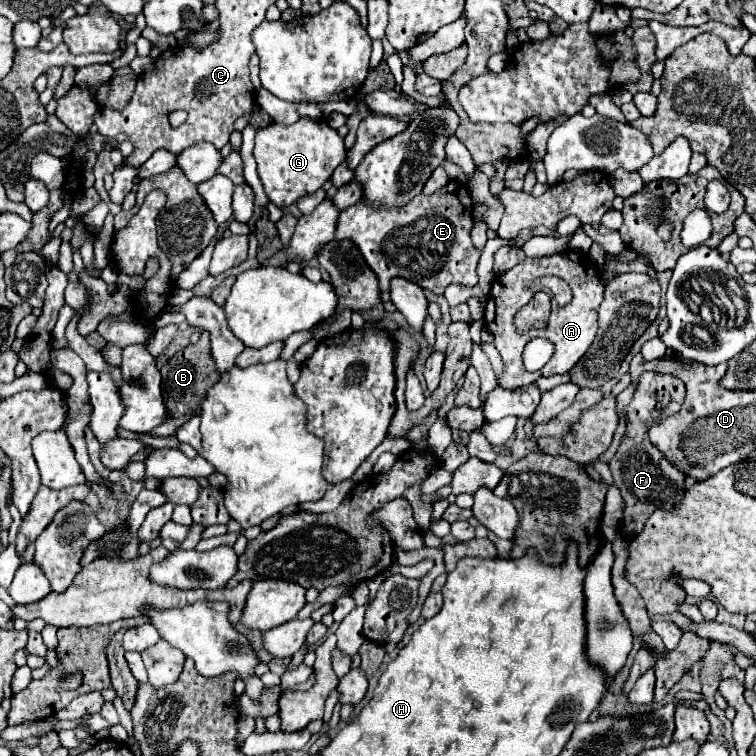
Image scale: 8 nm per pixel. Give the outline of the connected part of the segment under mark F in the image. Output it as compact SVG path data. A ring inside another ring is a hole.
M644 372L638 378L636 392L626 408L626 432L622 436L618 452L608 462L614 478L614 486L622 492L622 498L626 502L626 514L618 526L620 534L624 534L626 538L636 536L636 532L644 528L644 520L656 508L670 508L670 504L674 504L676 500L680 500L680 496L684 496L686 476L680 470L676 470L672 464L668 464L668 460L664 460L664 456L648 442L648 434L646 434L652 424L658 424L660 420L676 412L684 404L684 396L686 396L684 384L676 376Z

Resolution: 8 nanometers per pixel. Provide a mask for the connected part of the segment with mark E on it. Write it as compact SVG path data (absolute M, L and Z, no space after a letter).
M452 180L432 196L420 194L408 206L396 208L396 212L368 208L360 202L346 208L338 216L334 240L340 242L350 238L356 244L360 256L376 274L380 292L388 292L388 280L392 280L392 276L404 276L406 280L442 296L450 284L478 284L476 266L480 252L474 248L470 238L470 214L472 200L468 188Z

